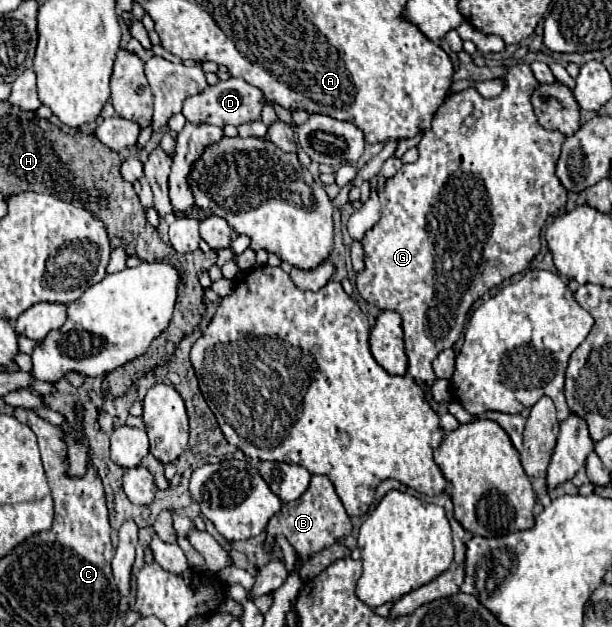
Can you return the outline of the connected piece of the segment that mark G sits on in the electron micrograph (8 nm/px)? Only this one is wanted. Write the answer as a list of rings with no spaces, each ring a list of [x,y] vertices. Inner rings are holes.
[[[525,63],[513,65],[509,67],[507,75],[505,75],[505,87],[503,91],[493,97],[493,99],[485,99],[477,93],[477,89],[465,89],[461,93],[451,95],[437,111],[431,129],[427,129],[427,133],[423,135],[421,143],[417,145],[419,149],[419,159],[415,163],[407,163],[403,165],[391,179],[385,181],[385,185],[379,189],[379,199],[381,199],[381,219],[375,223],[373,229],[369,229],[363,237],[363,249],[365,249],[365,271],[357,275],[357,291],[359,295],[381,309],[389,309],[389,311],[397,311],[403,319],[403,331],[405,331],[405,351],[407,351],[407,359],[409,359],[409,375],[425,385],[433,385],[435,381],[435,373],[433,373],[433,359],[439,351],[453,347],[453,343],[459,339],[465,321],[467,321],[467,313],[471,309],[471,305],[485,295],[491,287],[501,285],[503,281],[511,279],[513,275],[521,273],[531,259],[539,253],[541,247],[541,227],[545,225],[547,217],[557,213],[561,207],[565,207],[567,203],[567,191],[563,189],[563,185],[559,183],[557,175],[555,175],[555,167],[557,167],[557,159],[561,155],[561,145],[565,141],[565,135],[559,131],[547,131],[539,125],[533,105],[531,105],[531,93],[535,91],[535,85],[539,85],[539,81],[535,81],[535,75],[531,73],[531,67]]]

